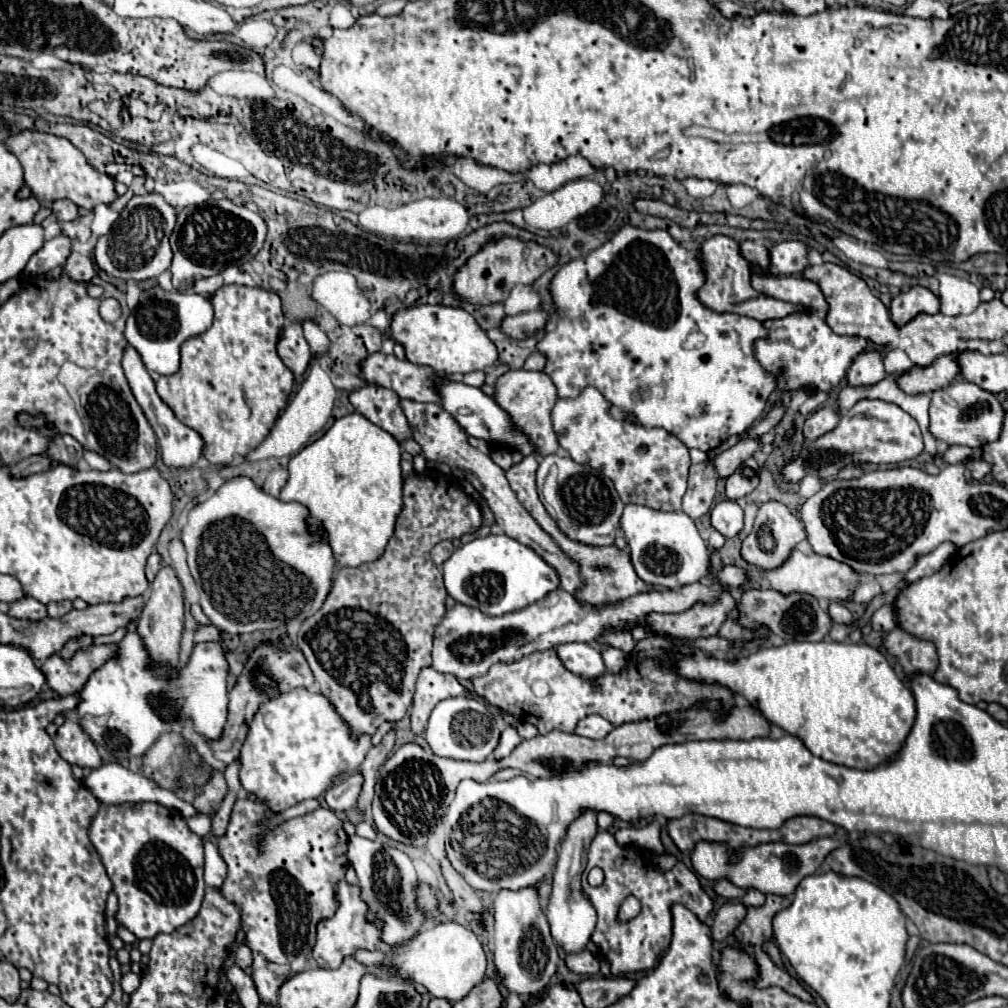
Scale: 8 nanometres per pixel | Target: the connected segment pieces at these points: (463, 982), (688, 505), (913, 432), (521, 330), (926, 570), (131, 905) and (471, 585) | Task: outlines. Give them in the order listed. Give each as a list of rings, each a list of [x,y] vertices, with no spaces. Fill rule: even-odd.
[[[443,922],[425,926],[409,946],[399,946],[389,954],[391,962],[397,962],[401,974],[411,982],[423,984],[433,996],[445,998],[449,1002],[457,1002],[457,998],[465,998],[469,990],[485,978],[487,958],[479,938],[473,934],[469,926],[457,922]]]
[[[705,460],[701,464],[691,464],[687,492],[681,502],[681,508],[689,518],[693,520],[701,518],[711,510],[715,498],[715,480],[717,472],[711,460]]]
[[[859,400],[851,410],[847,410],[841,416],[839,424],[831,432],[825,432],[823,436],[819,436],[819,438],[815,438],[811,442],[805,442],[801,452],[799,452],[799,456],[795,456],[793,460],[789,460],[789,462],[785,462],[781,466],[781,476],[783,476],[785,482],[791,482],[791,484],[801,482],[809,474],[817,476],[821,480],[831,480],[845,466],[857,466],[857,464],[899,464],[899,462],[917,458],[921,452],[923,452],[921,430],[917,426],[917,422],[907,412],[903,412],[899,406],[883,402],[883,400]]]
[[[531,310],[525,314],[505,316],[499,330],[511,338],[529,338],[535,330],[543,328],[547,322],[547,314],[543,310]]]
[[[943,542],[937,550],[925,554],[921,558],[917,558],[915,566],[903,576],[903,580],[905,582],[915,582],[915,580],[919,580],[923,576],[929,576],[929,574],[941,570],[943,564],[955,554],[955,550],[957,550],[957,546],[953,542]]]
[[[125,802],[117,806],[101,804],[89,828],[89,838],[107,870],[109,880],[113,882],[113,892],[119,898],[119,910],[115,918],[139,940],[155,938],[161,932],[173,932],[197,916],[205,894],[203,842],[187,828],[187,822],[179,812],[167,810],[165,806],[157,806],[153,802]]]
[[[489,534],[457,548],[443,564],[447,594],[465,606],[481,610],[485,616],[503,616],[517,612],[559,586],[557,572],[541,560],[531,548],[507,534]]]

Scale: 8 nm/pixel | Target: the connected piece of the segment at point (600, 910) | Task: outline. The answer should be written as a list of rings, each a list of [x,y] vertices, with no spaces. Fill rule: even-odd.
[[[597,832],[589,846],[589,862],[587,868],[599,866],[605,872],[605,882],[599,888],[589,886],[587,872],[581,876],[581,886],[593,908],[597,910],[597,928],[593,932],[593,942],[601,948],[605,958],[611,964],[613,974],[633,974],[633,972],[649,972],[657,964],[659,956],[669,948],[671,940],[671,906],[683,904],[693,914],[697,914],[703,922],[709,918],[713,910],[711,898],[701,888],[695,874],[685,864],[675,864],[669,872],[661,872],[649,866],[639,850],[631,846],[619,846],[611,832]],[[633,894],[641,902],[641,914],[625,924],[617,924],[617,910],[621,902]]]

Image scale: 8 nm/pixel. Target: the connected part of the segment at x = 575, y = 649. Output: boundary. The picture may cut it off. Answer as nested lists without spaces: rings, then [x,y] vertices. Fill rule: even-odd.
[[[583,642],[565,644],[565,646],[557,648],[557,654],[559,654],[561,662],[565,664],[565,668],[571,670],[573,674],[581,676],[583,680],[589,680],[595,684],[605,674],[605,664],[603,664],[601,652],[589,644],[583,644]]]

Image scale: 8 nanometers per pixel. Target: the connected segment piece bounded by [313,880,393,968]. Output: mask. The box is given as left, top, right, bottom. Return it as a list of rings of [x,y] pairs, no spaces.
[[[341,880],[337,886],[337,900],[339,900],[339,908],[333,914],[333,918],[321,920],[317,926],[317,944],[313,948],[313,958],[321,968],[337,968],[341,964],[341,958],[351,956],[355,948],[379,950],[379,952],[393,950],[391,946],[381,942],[381,924],[365,922],[365,902],[361,902],[357,886],[351,886],[345,880]]]

